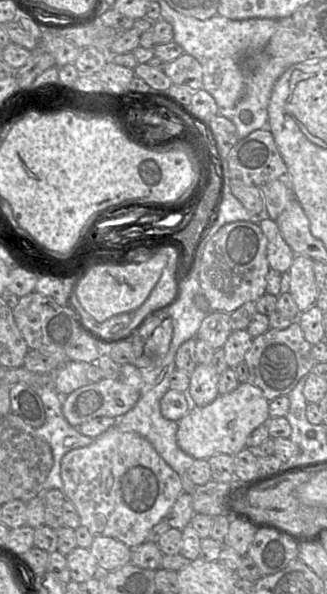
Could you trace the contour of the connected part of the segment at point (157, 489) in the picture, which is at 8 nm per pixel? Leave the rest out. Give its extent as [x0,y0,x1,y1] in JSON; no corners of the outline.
[61,426,183,549]

